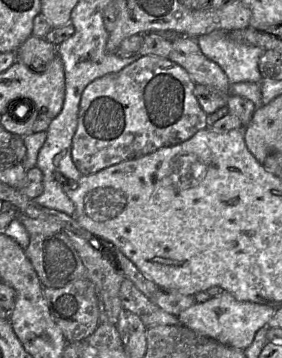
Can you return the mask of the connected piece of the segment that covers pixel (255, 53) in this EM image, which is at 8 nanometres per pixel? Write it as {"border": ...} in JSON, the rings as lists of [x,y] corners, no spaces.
{"border":[[[214,31],[197,38],[203,54],[214,61],[227,75],[231,84],[260,83],[263,79],[258,63],[264,50],[238,39],[234,33]]]}

